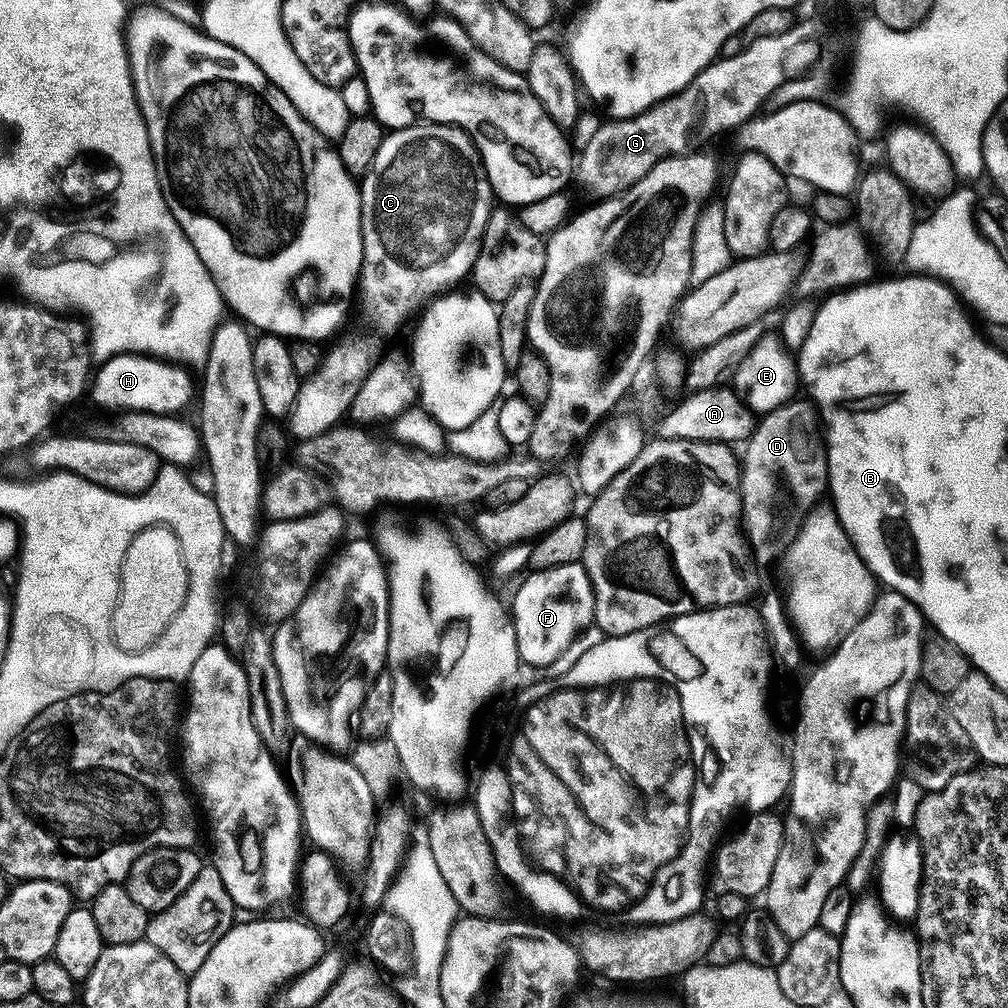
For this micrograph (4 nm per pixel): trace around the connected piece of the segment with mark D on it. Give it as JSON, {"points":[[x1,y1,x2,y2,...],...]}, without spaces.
{"points":[[793,398,772,412,763,413,752,435,743,445,745,448,744,456,742,452,739,487,742,526,746,531,746,538,755,559,757,561,760,559,764,564,770,563,775,558,776,548,783,549,791,541,794,529,815,507,819,501,816,499,821,493,825,493,828,486,828,449,822,439,821,429,818,427,818,409,815,403,804,400]]}

